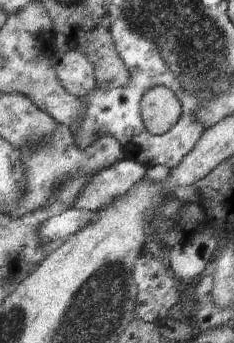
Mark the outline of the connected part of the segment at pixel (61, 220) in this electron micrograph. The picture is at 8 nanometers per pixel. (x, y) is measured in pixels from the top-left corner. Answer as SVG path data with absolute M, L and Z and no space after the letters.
M70 208L39 225L38 234L45 244L45 256L58 248L66 238L95 219L95 212Z

